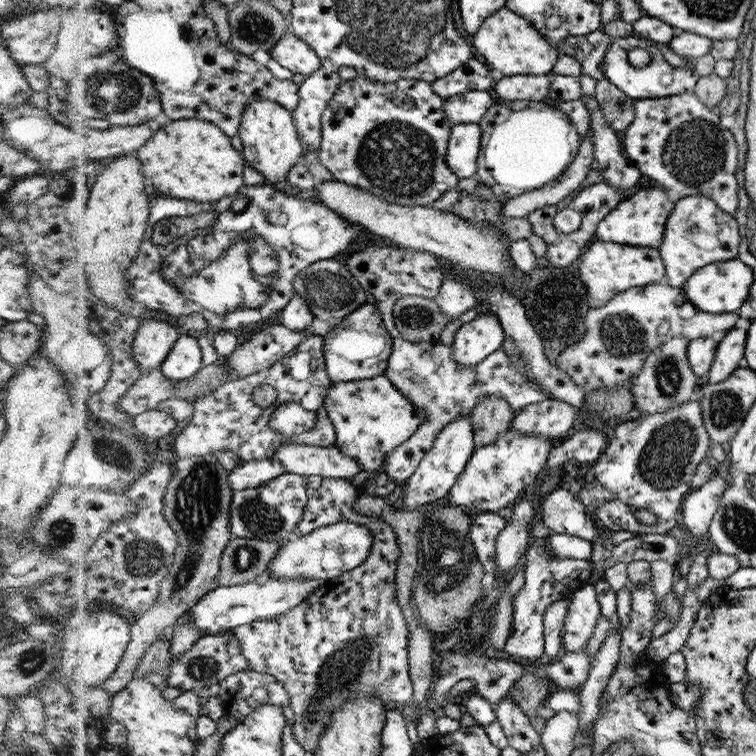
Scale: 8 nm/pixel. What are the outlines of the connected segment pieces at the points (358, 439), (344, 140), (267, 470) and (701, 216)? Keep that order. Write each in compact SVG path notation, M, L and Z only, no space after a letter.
M386 375L375 378L364 378L352 382L331 382L328 393L324 398L329 420L335 429L336 439L334 447L342 454L350 456L354 462L360 464L362 471L372 473L380 469L387 455L407 442L427 422L426 413L417 408Z
M357 76L352 80L341 82L338 90L330 94L326 108L324 109L322 122L322 127L324 127L324 132L322 132L324 133L324 140L322 140L320 156L325 169L332 173L335 180L346 182L348 186L362 188L362 190L366 190L370 192L370 194L386 200L386 202L402 206L429 206L432 202L439 200L445 192L447 193L450 190L456 189L460 179L448 164L447 148L453 126L452 122L448 121L447 114L444 113L444 102L445 99L440 97L439 94L436 94L435 90L432 89L431 83L412 78L380 83L380 81L374 79Z
M275 457L255 461L242 461L230 471L230 482L235 491L267 485L274 478L288 473L286 466Z
M702 195L681 197L674 204L674 212L668 216L663 244L658 247L666 266L666 278L663 282L682 288L703 266L738 258L742 240L739 222L714 200Z

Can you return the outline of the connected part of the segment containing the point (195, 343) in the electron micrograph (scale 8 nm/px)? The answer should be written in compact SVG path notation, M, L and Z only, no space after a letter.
M183 333L163 364L170 380L186 382L196 377L206 366L198 335Z

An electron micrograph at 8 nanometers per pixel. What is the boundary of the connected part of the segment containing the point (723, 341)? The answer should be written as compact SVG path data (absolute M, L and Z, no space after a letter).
M735 327L721 335L718 353L711 366L710 385L718 385L731 377L732 372L740 366L740 360L744 358L744 344L747 344L746 330L742 328Z

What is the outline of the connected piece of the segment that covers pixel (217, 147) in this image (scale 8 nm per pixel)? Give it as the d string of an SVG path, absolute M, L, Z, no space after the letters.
M187 118L177 121L168 121L139 152L144 174L152 179L155 188L174 198L197 200L200 202L216 202L231 197L243 190L246 185L245 174L247 160L243 151L232 144L232 136L228 135L222 127L208 119Z

